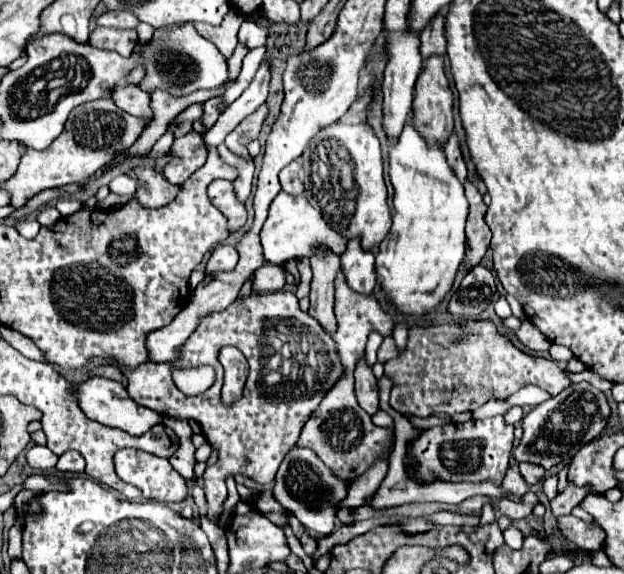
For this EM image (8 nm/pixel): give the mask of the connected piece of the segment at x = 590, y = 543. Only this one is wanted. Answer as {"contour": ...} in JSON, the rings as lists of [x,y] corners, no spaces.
{"contour":[[[559,516],[557,518],[557,524],[559,524],[559,530],[561,534],[575,542],[579,548],[583,550],[601,550],[603,548],[603,542],[605,542],[605,534],[601,530],[599,524],[585,524],[583,520],[575,518],[575,516]]]}

